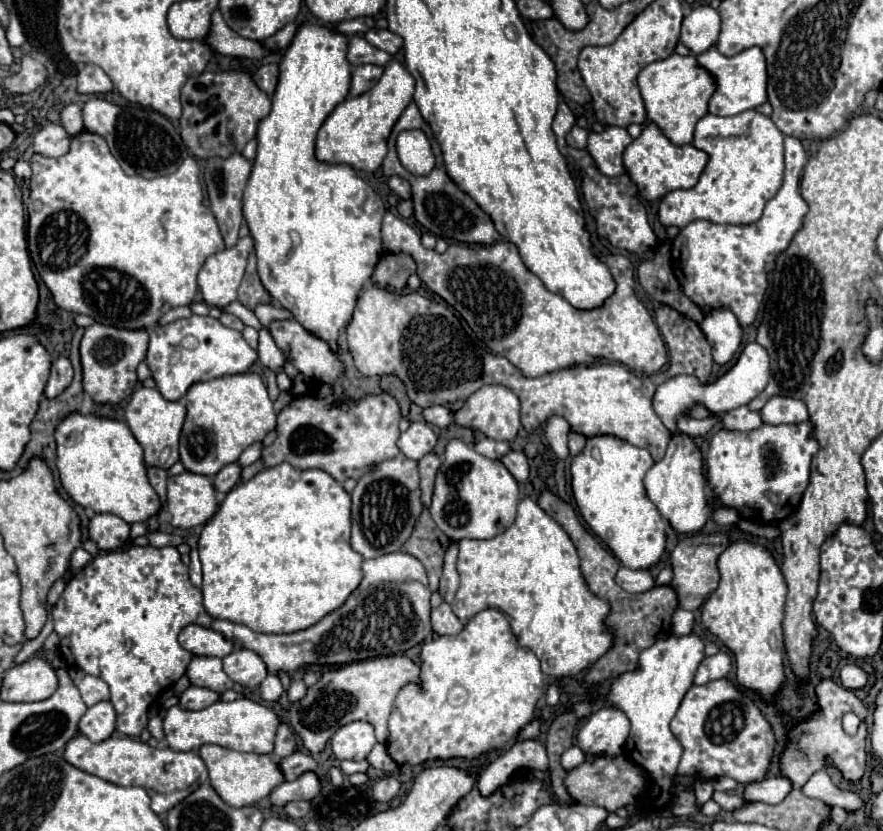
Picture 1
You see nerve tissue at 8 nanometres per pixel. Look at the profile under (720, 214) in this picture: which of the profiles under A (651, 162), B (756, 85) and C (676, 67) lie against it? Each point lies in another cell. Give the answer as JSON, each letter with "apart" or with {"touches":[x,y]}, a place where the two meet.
{"A":{"touches":[698,179]},"B":{"touches":[731,115]},"C":{"touches":[695,126]}}

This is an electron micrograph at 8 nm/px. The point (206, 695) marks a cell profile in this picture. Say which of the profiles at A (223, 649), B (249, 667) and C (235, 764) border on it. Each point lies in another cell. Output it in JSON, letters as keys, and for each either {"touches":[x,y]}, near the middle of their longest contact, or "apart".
{"A":"apart","B":"apart","C":"apart"}

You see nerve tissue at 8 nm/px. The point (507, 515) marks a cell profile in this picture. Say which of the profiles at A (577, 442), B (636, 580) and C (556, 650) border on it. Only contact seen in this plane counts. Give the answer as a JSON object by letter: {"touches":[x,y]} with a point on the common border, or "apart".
{"A":"apart","B":"apart","C":{"touches":[497,534]}}

